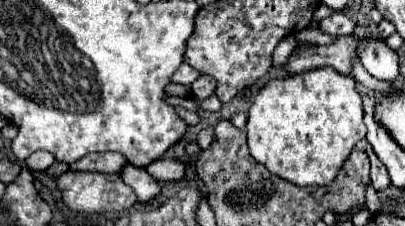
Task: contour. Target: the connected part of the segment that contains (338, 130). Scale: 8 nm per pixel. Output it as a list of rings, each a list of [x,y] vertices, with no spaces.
[[[317,67],[283,79],[267,81],[249,109],[245,131],[249,153],[257,163],[265,165],[271,173],[277,173],[279,177],[291,181],[293,185],[309,187],[329,185],[335,179],[355,143],[365,137],[367,127],[363,123],[363,103],[355,87],[355,79],[337,73],[333,67]]]

